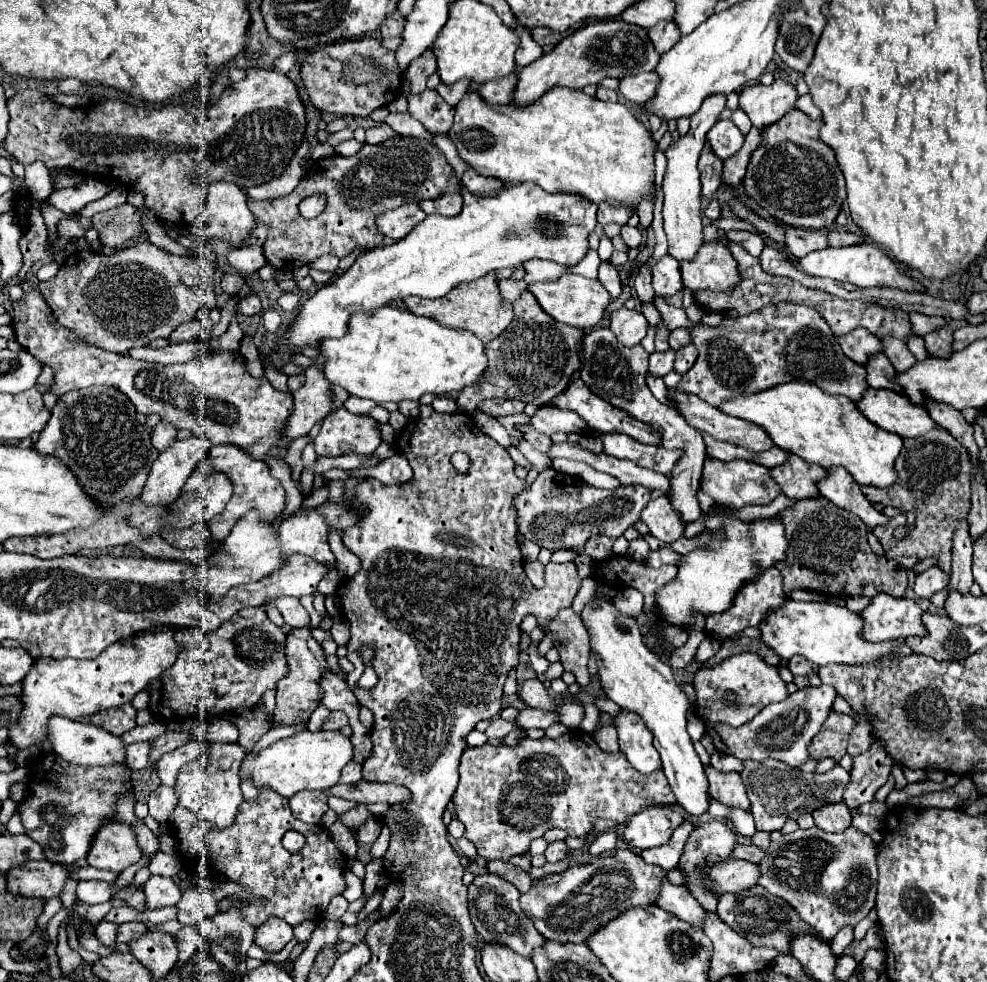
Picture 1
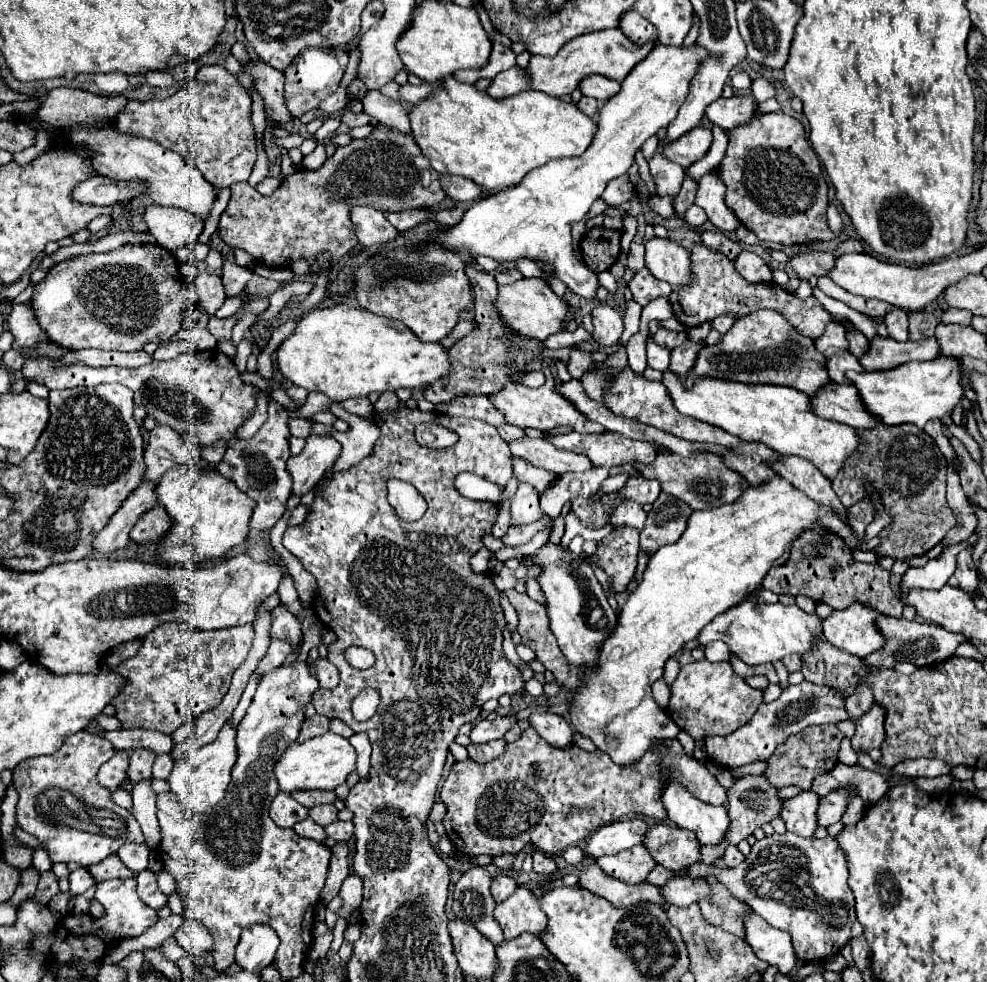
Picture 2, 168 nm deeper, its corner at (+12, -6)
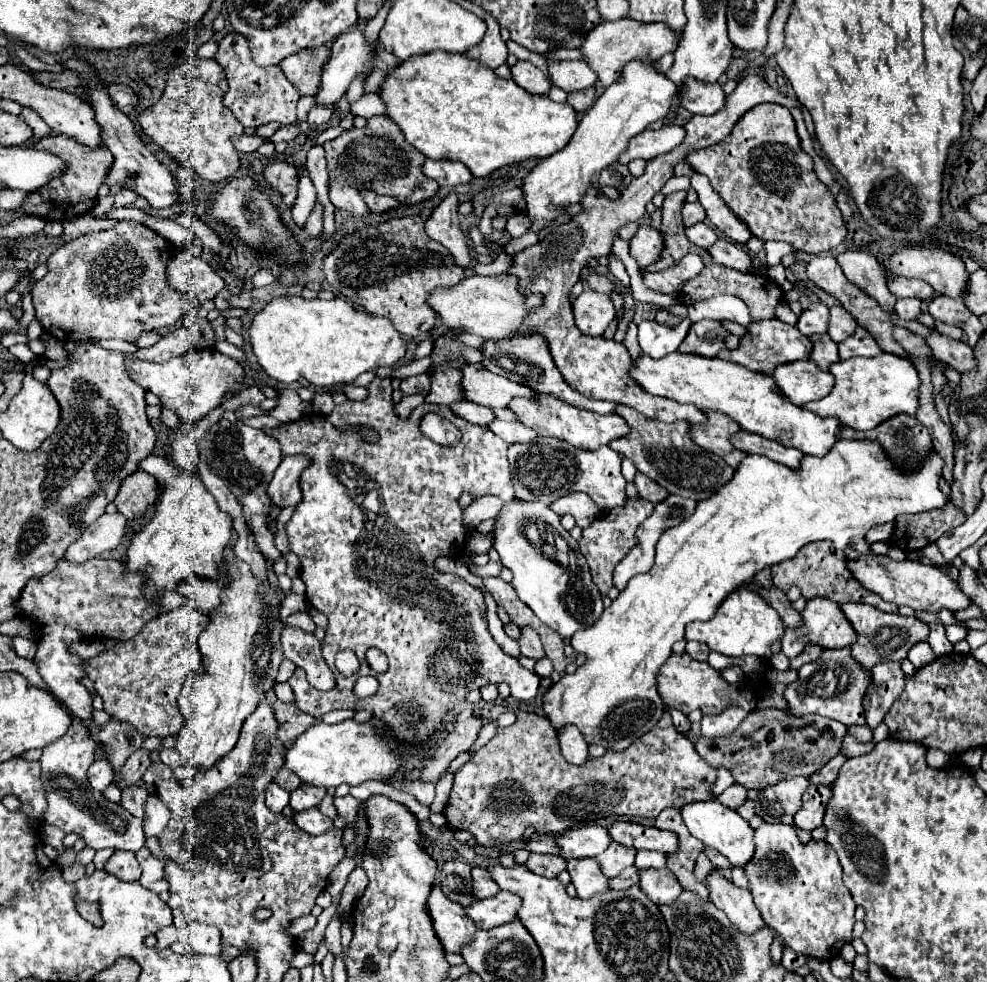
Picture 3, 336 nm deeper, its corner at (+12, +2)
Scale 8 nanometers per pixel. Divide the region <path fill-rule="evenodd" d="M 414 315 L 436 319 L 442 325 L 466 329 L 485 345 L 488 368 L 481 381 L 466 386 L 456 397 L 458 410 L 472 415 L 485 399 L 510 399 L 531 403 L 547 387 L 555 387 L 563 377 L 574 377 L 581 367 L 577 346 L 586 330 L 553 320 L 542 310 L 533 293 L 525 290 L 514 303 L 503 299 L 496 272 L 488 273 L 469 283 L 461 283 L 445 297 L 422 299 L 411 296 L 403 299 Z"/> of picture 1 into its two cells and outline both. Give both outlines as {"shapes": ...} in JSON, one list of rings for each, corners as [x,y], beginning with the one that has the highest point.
{"shapes":[[[[496,272],[488,273],[476,281],[461,283],[448,295],[439,299],[422,299],[411,296],[403,299],[402,303],[414,315],[436,319],[448,327],[469,330],[486,344],[492,339],[497,339],[515,317],[511,302],[501,297]]],[[[525,290],[512,303],[515,317],[505,331],[485,345],[488,368],[481,381],[466,386],[456,397],[458,410],[472,415],[477,405],[485,399],[510,399],[531,403],[547,387],[555,387],[563,377],[574,377],[581,367],[581,357],[577,346],[586,330],[553,320],[542,310],[533,293]]]]}

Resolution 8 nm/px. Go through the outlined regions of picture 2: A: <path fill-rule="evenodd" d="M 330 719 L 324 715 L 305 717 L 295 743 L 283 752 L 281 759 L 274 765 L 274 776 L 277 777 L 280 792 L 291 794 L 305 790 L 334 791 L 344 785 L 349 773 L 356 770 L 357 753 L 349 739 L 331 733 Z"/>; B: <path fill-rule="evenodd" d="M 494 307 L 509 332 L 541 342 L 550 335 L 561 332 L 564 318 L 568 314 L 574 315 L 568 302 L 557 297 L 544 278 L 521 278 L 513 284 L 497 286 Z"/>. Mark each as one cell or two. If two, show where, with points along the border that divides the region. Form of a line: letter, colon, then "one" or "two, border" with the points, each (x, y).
A: two, border (329, 731), (312, 736), (296, 742)
B: one

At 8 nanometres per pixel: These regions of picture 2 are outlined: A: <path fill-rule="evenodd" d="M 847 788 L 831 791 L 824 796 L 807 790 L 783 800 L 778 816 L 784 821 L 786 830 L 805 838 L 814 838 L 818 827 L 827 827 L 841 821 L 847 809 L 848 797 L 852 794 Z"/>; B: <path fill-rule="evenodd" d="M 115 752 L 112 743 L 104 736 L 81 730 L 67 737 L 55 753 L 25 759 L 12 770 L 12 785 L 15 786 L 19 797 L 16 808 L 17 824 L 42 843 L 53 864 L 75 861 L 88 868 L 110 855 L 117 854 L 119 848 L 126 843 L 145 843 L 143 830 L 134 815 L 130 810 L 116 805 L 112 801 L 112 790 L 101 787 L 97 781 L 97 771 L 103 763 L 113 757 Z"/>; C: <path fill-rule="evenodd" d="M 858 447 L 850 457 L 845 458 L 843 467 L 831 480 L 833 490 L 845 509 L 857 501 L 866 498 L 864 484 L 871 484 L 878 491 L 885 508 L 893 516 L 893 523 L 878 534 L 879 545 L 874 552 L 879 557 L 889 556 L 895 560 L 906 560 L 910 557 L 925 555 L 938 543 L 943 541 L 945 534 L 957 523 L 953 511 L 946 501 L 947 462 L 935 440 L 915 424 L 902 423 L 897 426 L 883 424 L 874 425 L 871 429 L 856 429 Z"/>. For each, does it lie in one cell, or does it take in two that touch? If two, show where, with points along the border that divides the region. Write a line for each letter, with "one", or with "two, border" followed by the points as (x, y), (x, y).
A: two, border (820, 796), (815, 813), (818, 826)
B: one
C: one

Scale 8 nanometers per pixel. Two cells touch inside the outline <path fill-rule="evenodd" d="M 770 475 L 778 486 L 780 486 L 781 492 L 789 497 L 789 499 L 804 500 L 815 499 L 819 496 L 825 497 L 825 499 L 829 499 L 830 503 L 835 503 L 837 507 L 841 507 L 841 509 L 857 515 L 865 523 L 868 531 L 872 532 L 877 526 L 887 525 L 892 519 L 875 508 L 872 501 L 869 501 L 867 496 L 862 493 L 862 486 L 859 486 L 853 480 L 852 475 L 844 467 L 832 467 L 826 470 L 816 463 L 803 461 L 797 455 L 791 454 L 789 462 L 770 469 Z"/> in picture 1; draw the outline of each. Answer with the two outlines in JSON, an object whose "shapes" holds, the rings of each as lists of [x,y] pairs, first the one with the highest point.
{"shapes":[[[[791,454],[788,463],[770,469],[770,475],[789,499],[815,499],[820,496],[818,483],[826,479],[828,470]]],[[[840,466],[829,469],[826,479],[818,483],[820,496],[857,515],[865,523],[868,531],[872,532],[877,526],[887,525],[892,518],[878,511],[872,501],[862,493],[861,488],[852,475]]]]}

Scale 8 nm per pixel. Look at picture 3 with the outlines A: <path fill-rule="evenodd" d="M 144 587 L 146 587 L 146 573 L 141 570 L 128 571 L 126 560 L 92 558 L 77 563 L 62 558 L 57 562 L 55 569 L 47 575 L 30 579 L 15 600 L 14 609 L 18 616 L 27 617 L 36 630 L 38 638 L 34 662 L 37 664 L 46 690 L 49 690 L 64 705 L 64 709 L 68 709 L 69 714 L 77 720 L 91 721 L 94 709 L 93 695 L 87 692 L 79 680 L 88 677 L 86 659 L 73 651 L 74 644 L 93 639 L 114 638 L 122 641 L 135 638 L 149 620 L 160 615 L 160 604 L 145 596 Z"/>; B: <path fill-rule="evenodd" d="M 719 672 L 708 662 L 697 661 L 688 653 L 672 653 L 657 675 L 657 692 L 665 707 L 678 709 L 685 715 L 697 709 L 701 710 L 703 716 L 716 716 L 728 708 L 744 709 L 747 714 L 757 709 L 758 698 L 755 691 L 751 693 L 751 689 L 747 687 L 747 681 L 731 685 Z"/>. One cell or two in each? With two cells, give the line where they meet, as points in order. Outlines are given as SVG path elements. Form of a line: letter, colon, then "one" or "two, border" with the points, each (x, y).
A: one
B: one

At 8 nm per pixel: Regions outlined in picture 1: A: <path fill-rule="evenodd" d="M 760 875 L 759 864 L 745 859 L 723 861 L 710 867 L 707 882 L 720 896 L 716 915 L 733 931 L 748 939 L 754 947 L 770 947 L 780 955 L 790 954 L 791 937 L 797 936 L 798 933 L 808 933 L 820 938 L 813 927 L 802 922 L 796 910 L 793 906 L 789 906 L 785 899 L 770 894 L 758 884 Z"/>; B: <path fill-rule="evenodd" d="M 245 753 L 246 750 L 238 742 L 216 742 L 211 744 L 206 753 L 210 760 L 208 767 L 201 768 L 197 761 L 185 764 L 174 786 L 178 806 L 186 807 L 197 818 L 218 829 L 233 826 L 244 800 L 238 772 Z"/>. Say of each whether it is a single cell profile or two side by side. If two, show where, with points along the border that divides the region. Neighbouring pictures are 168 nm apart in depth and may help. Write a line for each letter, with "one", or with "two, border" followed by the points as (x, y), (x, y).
A: two, border (757, 885), (738, 891), (719, 895)
B: one

